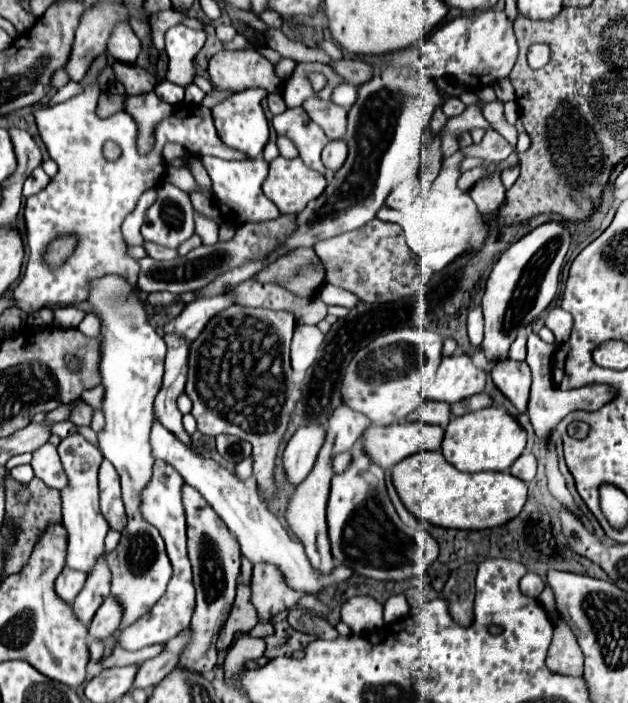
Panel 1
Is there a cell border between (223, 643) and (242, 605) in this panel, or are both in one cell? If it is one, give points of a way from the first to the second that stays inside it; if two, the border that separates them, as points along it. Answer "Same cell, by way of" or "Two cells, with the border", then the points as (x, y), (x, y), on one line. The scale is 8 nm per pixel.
Same cell, by way of (228, 635), (235, 626)

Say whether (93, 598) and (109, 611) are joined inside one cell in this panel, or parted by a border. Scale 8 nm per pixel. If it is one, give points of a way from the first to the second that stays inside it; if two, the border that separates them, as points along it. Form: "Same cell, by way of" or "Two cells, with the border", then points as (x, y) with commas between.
Two cells, with the border (89, 625), (94, 615), (98, 612), (100, 605), (111, 596)

